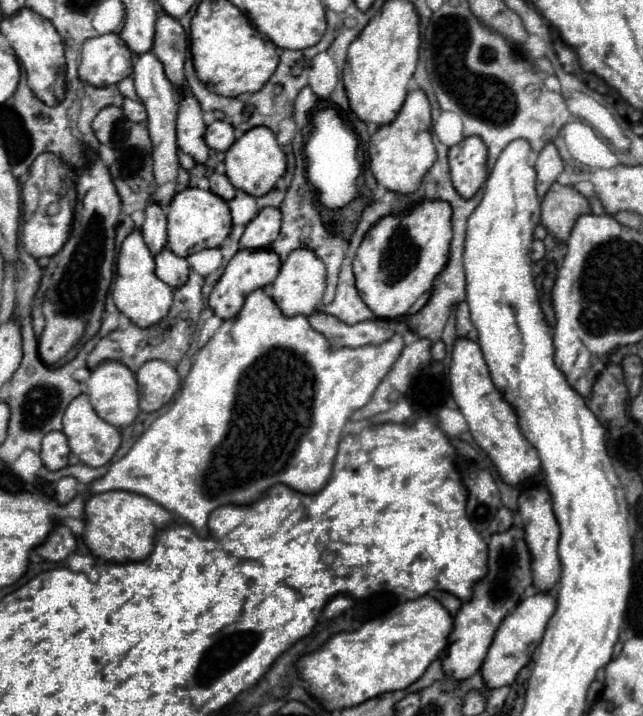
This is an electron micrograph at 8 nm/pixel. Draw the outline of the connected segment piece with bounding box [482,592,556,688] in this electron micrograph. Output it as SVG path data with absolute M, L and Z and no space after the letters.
M536 592L536 596L524 598L516 606L516 610L504 618L504 622L496 630L494 642L482 664L482 676L490 688L512 684L516 680L518 672L524 666L528 666L528 662L532 660L534 648L538 648L538 644L544 636L544 628L546 628L548 620L552 618L552 612L556 612L556 598L550 592Z

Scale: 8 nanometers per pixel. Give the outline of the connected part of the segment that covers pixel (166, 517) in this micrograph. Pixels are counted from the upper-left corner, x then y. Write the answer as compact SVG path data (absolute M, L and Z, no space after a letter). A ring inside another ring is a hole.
M110 490L94 494L86 500L84 522L86 528L82 538L96 558L106 562L138 562L152 552L156 530L170 526L172 516L168 510L146 496L126 490Z

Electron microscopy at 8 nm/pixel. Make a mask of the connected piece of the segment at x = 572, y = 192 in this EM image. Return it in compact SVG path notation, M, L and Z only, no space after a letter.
M554 182L542 198L542 226L558 240L566 242L578 216L590 212L590 202L574 186Z

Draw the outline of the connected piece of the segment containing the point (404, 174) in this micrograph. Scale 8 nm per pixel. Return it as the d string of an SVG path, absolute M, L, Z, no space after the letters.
M424 90L408 92L402 110L396 120L380 126L370 138L370 170L376 176L376 182L388 190L410 194L420 186L422 176L436 162L436 150L432 144L432 116L430 102Z

